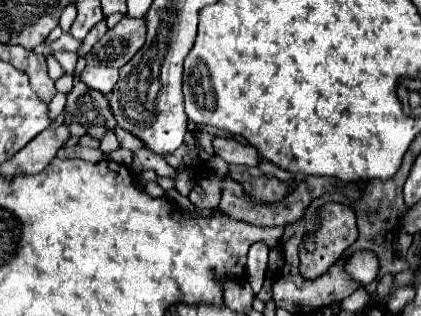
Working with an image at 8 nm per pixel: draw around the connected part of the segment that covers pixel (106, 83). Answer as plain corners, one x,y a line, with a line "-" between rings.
86,66
82,72
82,82
86,82
86,86
100,90
104,94
110,94
112,88
116,86
120,72
118,68
108,68
108,66

